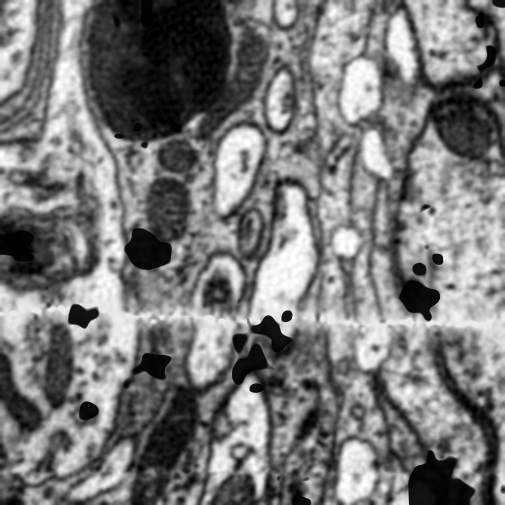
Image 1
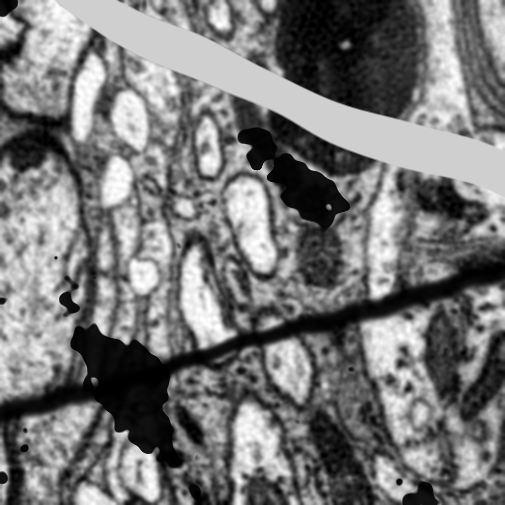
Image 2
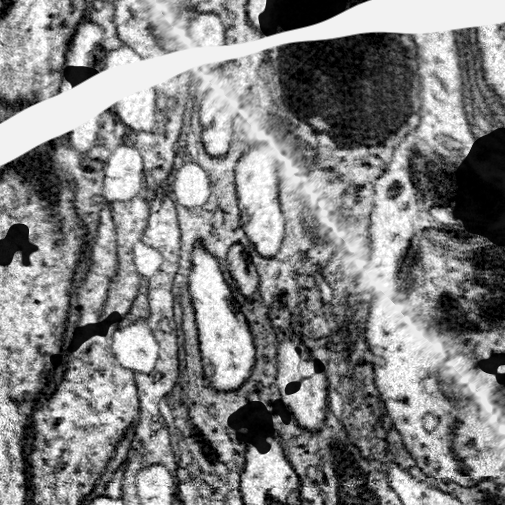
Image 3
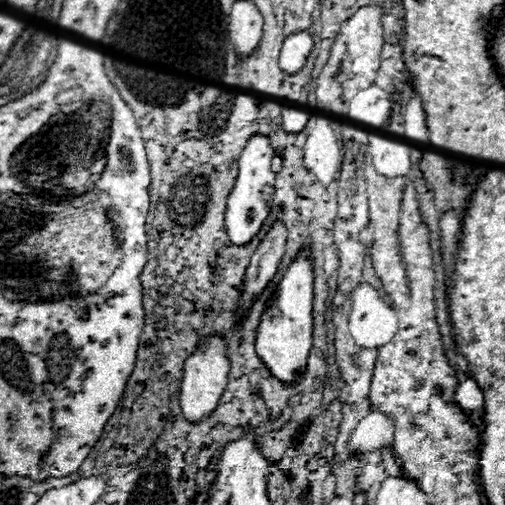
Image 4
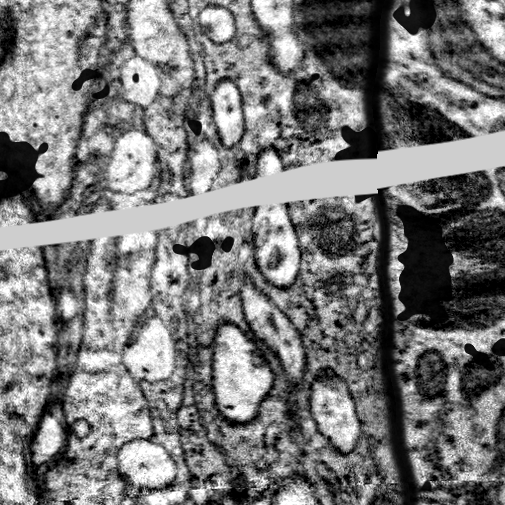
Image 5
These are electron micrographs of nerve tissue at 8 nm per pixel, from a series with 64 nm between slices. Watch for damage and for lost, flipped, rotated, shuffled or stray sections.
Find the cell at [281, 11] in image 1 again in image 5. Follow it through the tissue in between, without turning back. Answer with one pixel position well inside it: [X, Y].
[215, 22]

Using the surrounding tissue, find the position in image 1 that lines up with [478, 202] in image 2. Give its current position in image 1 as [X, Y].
[17, 168]

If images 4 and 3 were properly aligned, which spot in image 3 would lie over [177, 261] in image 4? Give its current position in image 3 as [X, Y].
[330, 277]

